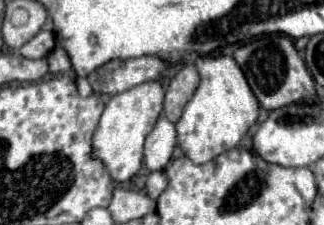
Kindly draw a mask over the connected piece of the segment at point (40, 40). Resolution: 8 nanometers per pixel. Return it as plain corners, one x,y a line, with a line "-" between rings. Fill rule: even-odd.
37,32
37,36
33,36
27,44
21,46
21,56
25,58
47,58
47,54
55,48
55,36
53,32

